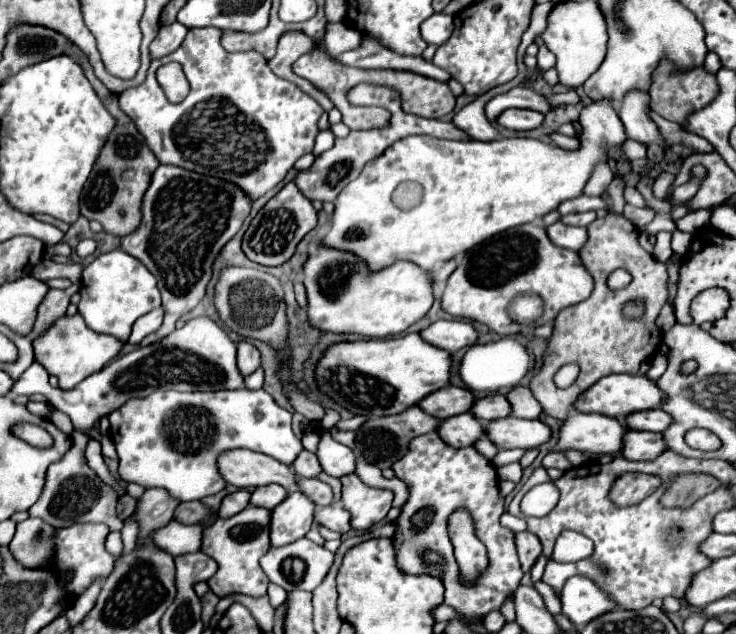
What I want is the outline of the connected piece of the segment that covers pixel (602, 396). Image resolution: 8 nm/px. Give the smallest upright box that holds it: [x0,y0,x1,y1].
[574,374,664,420]

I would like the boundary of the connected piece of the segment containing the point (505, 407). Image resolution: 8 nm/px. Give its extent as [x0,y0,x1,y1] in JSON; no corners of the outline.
[470,394,510,424]

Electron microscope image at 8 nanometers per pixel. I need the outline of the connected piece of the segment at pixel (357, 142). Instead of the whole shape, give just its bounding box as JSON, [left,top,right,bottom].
[294,84,468,202]

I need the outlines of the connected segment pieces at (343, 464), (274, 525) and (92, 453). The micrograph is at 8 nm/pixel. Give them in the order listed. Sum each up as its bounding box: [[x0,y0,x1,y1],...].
[[316,410,356,478],[270,492,314,546],[86,440,126,497]]

